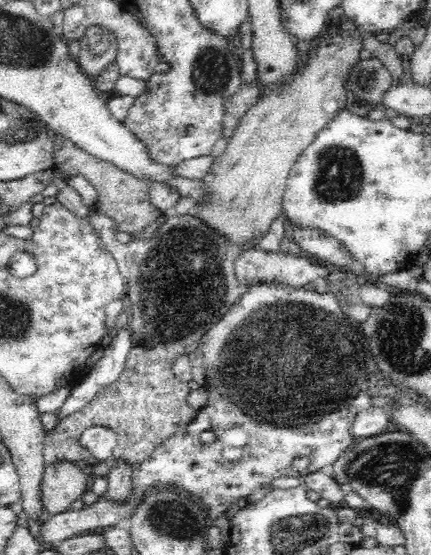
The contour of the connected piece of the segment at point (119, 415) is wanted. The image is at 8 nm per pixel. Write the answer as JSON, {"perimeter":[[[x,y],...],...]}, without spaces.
{"perimeter":[[[93,204],[90,207],[88,221],[97,232],[104,247],[117,261],[120,273],[127,279],[127,293],[130,297],[131,311],[127,324],[132,329],[132,347],[126,358],[123,370],[116,381],[104,386],[95,396],[80,409],[74,410],[60,418],[52,431],[45,433],[43,445],[43,464],[45,467],[54,464],[75,463],[88,457],[81,447],[81,433],[89,427],[108,427],[117,433],[117,446],[113,455],[122,458],[131,465],[138,464],[154,451],[157,445],[172,437],[179,429],[185,427],[199,410],[188,404],[190,388],[187,383],[178,381],[171,370],[174,360],[181,355],[188,356],[200,345],[202,336],[229,310],[229,307],[242,297],[247,287],[236,277],[235,261],[239,255],[237,245],[229,245],[213,229],[207,227],[189,214],[171,212],[168,221],[155,228],[150,241],[132,241],[122,243],[116,238],[117,229],[114,222],[104,215]]]}

